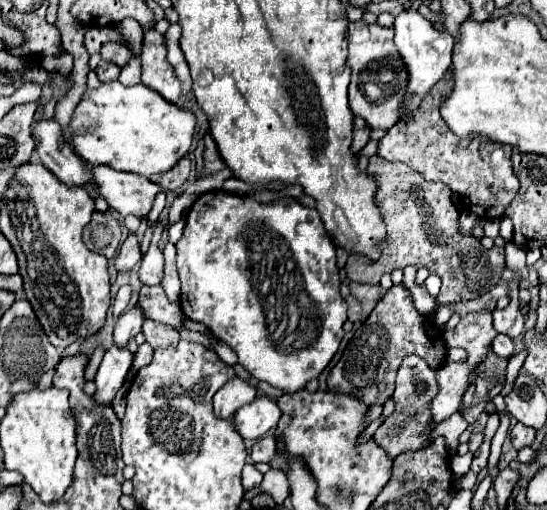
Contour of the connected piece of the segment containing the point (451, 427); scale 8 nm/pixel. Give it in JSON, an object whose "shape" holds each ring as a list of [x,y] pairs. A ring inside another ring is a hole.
{"shape":[[[454,413],[452,417],[448,417],[446,421],[442,421],[442,423],[436,425],[434,433],[430,433],[430,443],[432,443],[436,437],[444,435],[444,437],[448,439],[448,449],[452,449],[450,453],[456,453],[454,449],[456,449],[456,445],[458,445],[458,435],[460,435],[462,431],[466,431],[466,427],[468,427],[466,419],[464,419],[460,413]]]}

